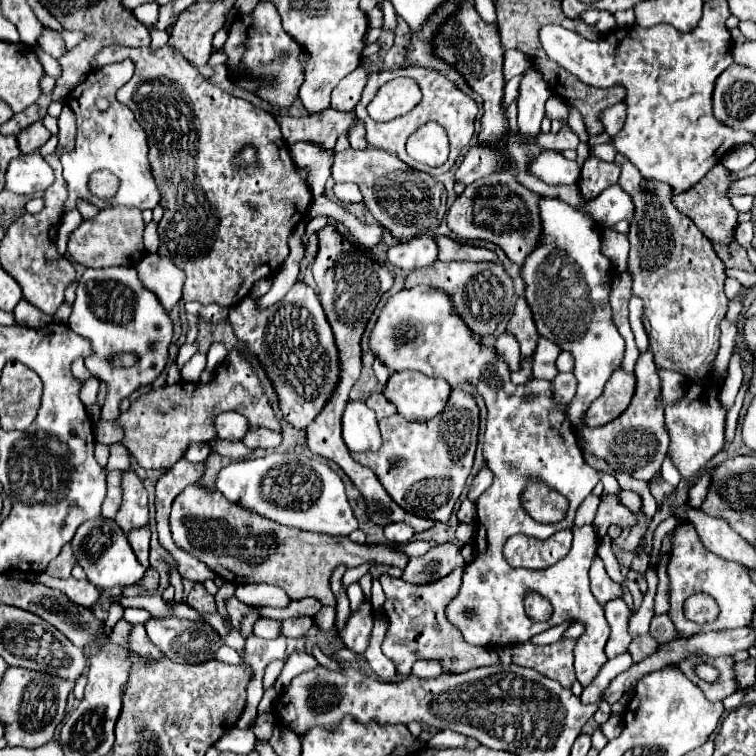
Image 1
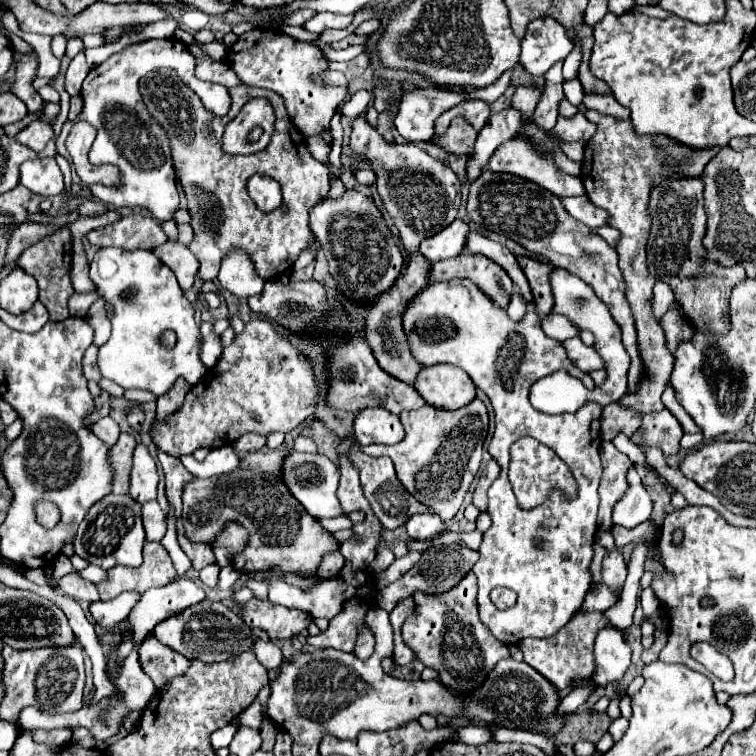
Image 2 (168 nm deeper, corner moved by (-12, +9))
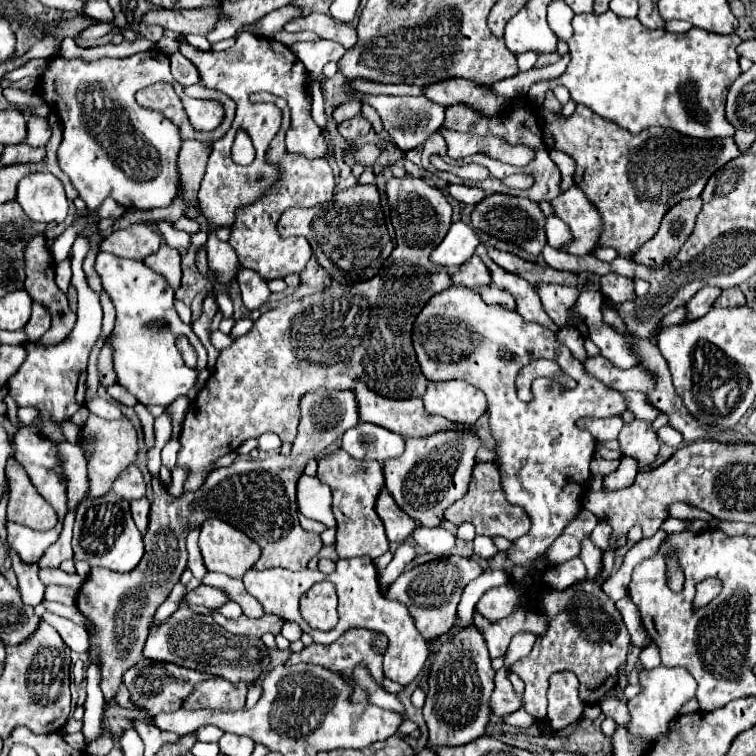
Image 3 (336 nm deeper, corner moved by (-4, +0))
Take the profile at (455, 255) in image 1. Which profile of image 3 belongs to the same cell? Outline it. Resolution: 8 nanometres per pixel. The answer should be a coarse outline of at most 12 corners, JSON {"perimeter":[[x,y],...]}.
{"perimeter":[[478,245],[492,281],[514,295],[524,321],[560,327],[542,309],[536,289],[522,277],[500,269]]}

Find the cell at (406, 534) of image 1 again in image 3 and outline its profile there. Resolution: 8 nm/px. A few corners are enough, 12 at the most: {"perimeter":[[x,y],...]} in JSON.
{"perimeter":[[418,527],[414,545],[434,555],[448,555],[456,535],[442,529]]}

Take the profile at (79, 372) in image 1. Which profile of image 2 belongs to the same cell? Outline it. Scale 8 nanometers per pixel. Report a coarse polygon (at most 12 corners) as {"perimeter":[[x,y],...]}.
{"perimeter":[[104,300],[91,305],[87,322],[95,331],[93,344],[107,342],[112,330]]}

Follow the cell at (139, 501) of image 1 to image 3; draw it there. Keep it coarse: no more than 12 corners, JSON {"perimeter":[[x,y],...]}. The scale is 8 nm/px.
{"perimeter":[[130,465],[114,481],[114,493],[126,501],[144,497],[144,479]]}

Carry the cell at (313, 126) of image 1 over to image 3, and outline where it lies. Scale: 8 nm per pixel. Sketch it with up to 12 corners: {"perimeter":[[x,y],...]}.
{"perimeter":[[184,55],[170,57],[172,77],[178,83],[200,81],[196,69]]}

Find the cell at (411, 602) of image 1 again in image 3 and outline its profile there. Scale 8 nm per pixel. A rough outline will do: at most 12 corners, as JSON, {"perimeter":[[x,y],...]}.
{"perimeter":[[472,625],[428,645],[430,741],[466,745],[492,715],[494,669]]}

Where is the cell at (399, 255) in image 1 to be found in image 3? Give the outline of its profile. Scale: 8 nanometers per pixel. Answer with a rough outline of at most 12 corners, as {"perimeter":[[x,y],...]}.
{"perimeter":[[452,223],[432,261],[458,269],[474,255],[478,233]]}

